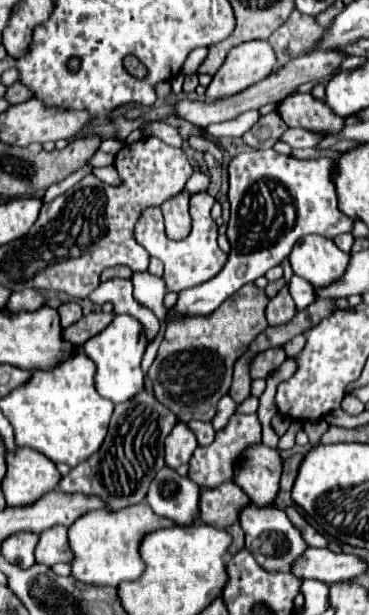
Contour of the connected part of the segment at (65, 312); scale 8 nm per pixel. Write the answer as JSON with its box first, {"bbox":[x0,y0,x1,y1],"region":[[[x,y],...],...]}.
{"bbox":[59,302,83,328],"region":[[[67,302],[59,308],[59,316],[61,316],[61,326],[67,328],[69,324],[75,324],[77,320],[81,320],[83,316],[83,310],[77,302]]]}

